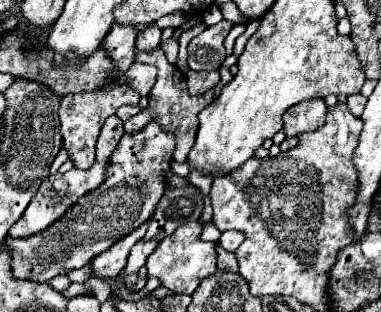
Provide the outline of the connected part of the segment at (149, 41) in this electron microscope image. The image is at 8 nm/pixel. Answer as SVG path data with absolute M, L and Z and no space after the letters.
M153 22L151 26L145 26L145 28L139 32L137 48L149 52L149 50L153 50L155 46L159 46L159 40L161 40L161 28Z

